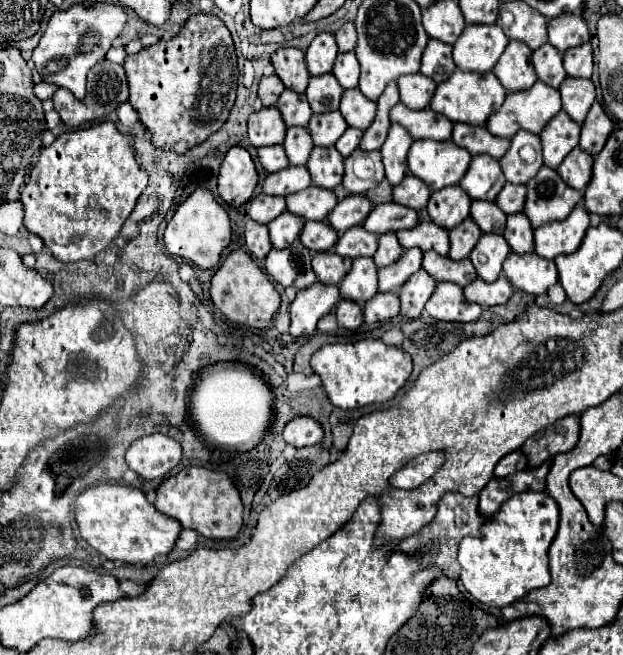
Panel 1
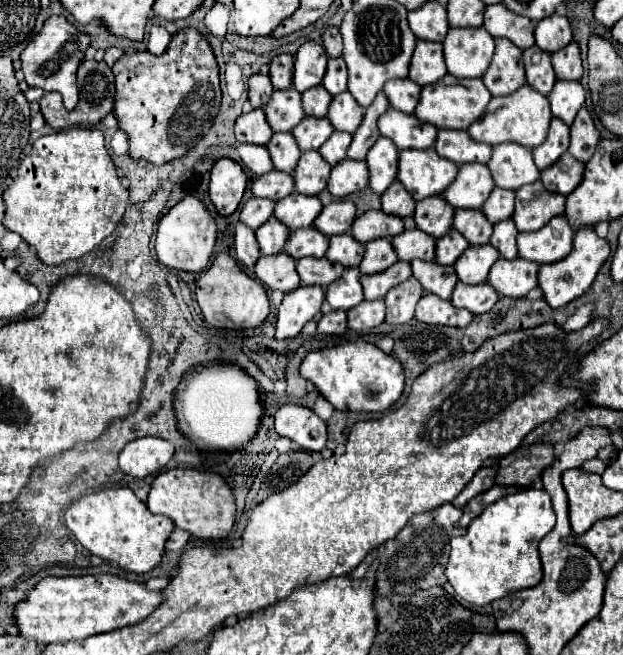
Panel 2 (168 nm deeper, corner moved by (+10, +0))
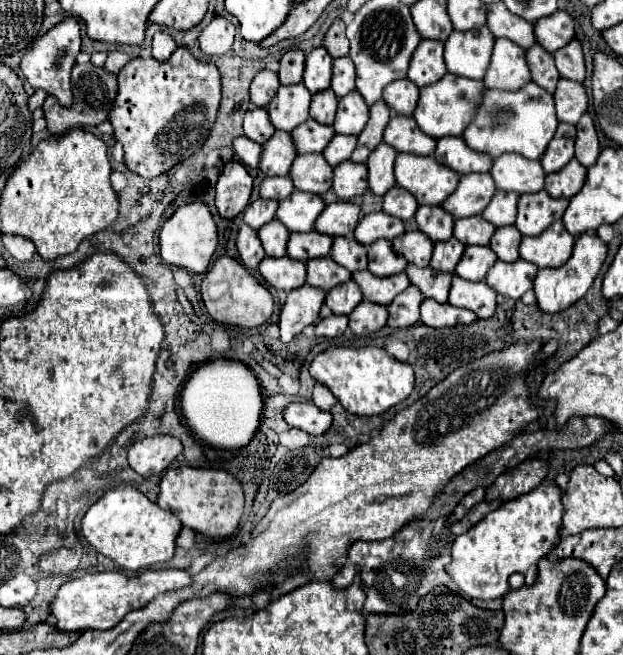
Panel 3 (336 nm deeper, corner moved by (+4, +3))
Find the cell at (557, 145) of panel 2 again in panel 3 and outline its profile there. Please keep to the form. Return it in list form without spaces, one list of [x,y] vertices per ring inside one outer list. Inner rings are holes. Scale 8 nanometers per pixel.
[[[560,123],[554,139],[550,141],[544,157],[542,157],[542,169],[546,173],[554,173],[560,167],[564,167],[574,157],[574,141],[576,141],[576,127],[568,123]]]

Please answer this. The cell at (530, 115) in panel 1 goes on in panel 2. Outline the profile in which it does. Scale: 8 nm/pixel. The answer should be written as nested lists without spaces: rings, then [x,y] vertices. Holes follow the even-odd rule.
[[[524,84],[522,88],[518,88],[518,92],[510,96],[492,98],[486,108],[486,114],[480,120],[476,120],[468,128],[468,132],[476,142],[486,142],[490,146],[496,146],[502,142],[518,142],[526,148],[534,148],[542,144],[542,140],[546,140],[550,120],[552,120],[552,112],[550,112],[548,98],[542,96],[540,92],[534,92],[530,84]]]

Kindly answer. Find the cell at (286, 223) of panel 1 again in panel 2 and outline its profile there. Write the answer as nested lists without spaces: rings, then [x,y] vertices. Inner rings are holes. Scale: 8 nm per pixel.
[[[272,216],[266,224],[262,224],[262,228],[256,230],[260,252],[262,254],[282,252],[284,242],[288,240],[288,234],[290,234],[290,230],[280,220],[274,220],[274,216]]]

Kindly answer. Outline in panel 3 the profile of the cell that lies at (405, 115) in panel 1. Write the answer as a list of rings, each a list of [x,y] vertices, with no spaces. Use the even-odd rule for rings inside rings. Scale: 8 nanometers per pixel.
[[[394,115],[384,129],[384,143],[394,147],[400,153],[412,155],[432,155],[436,149],[436,139],[422,133],[412,121],[412,117]]]

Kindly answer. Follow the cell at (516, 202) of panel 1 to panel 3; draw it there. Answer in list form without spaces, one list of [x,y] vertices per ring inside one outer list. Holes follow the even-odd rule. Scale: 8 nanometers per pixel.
[[[496,191],[482,215],[494,227],[506,227],[506,225],[512,225],[514,219],[516,219],[516,205],[518,205],[518,195],[516,193]]]

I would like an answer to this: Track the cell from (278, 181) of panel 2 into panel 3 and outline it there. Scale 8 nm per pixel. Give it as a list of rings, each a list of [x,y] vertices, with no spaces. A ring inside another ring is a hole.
[[[266,177],[260,185],[260,197],[262,199],[274,199],[282,201],[294,191],[290,177]]]

